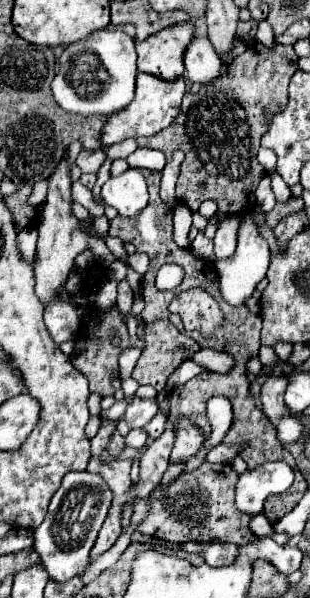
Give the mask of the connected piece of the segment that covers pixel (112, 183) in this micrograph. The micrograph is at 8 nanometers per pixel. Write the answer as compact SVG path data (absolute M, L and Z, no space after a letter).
M138 169L110 177L102 187L102 201L112 205L120 217L136 217L148 205L148 189Z

